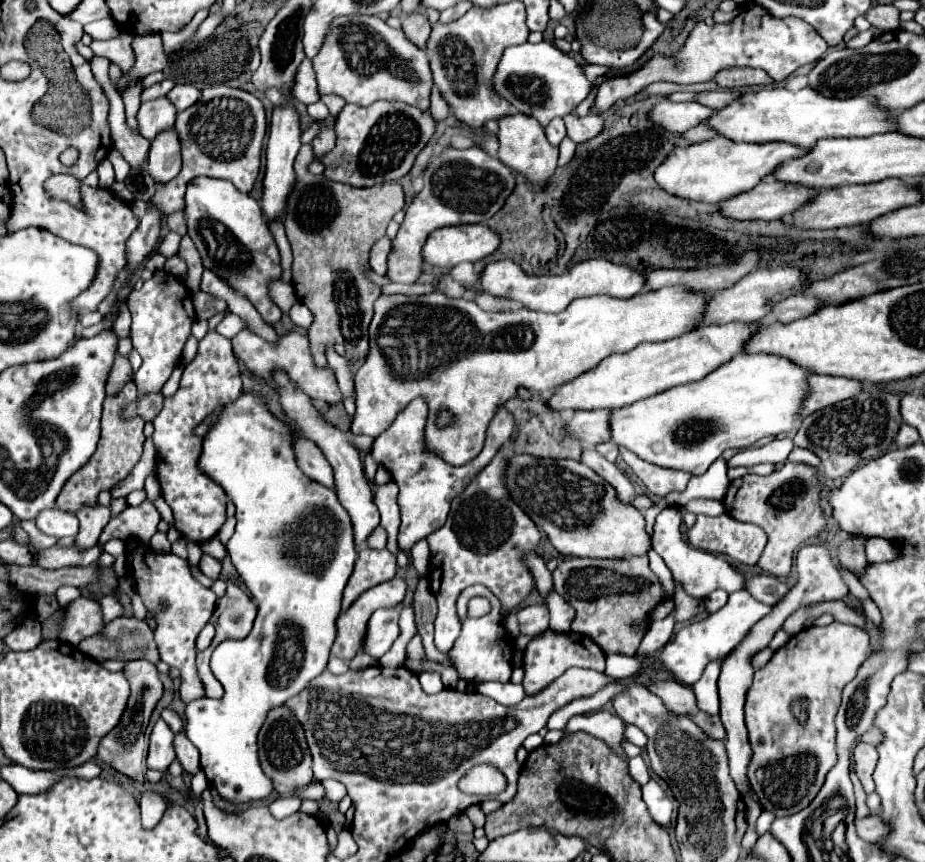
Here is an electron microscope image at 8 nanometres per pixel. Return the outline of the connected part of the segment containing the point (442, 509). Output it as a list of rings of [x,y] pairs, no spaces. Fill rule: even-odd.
[[[415,398],[409,402],[409,406],[395,418],[389,430],[385,430],[373,444],[373,460],[377,460],[381,466],[385,466],[393,480],[399,486],[399,508],[401,508],[401,528],[399,528],[399,548],[401,550],[411,550],[415,542],[421,538],[429,536],[441,524],[445,524],[451,500],[459,496],[467,484],[493,460],[497,450],[511,438],[515,418],[513,414],[505,408],[499,406],[493,420],[487,426],[485,434],[485,446],[477,458],[463,466],[451,466],[447,464],[441,456],[435,452],[429,452],[425,448],[425,422],[427,422],[429,406],[423,398]]]

